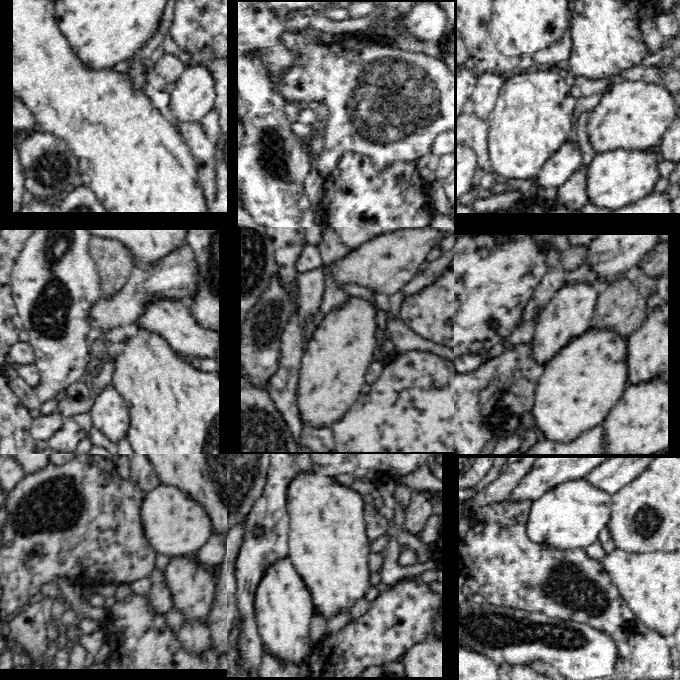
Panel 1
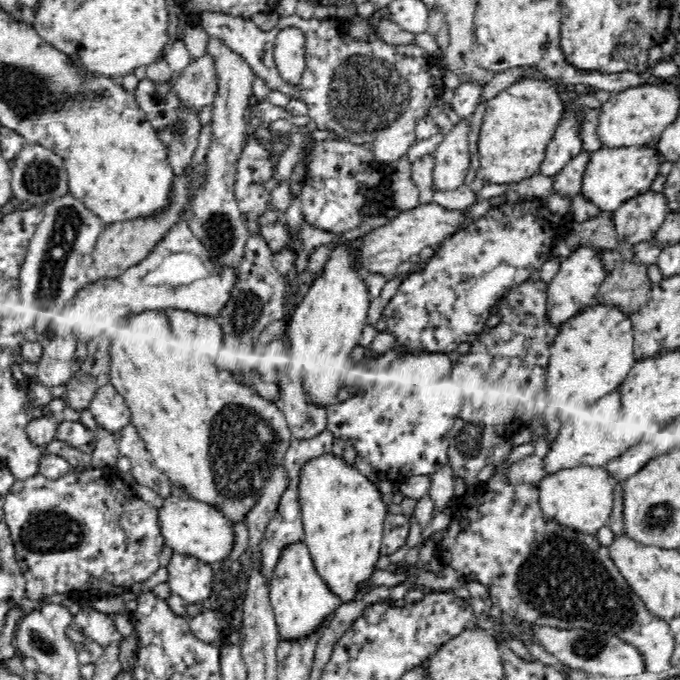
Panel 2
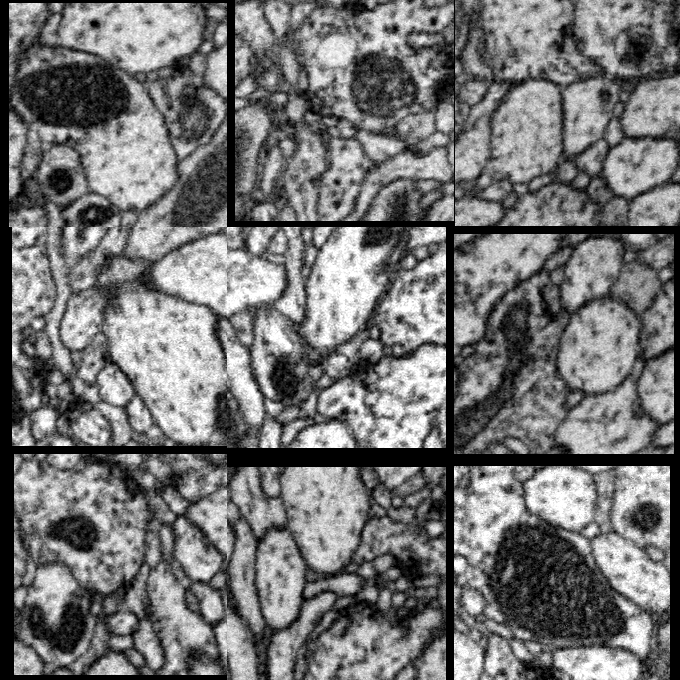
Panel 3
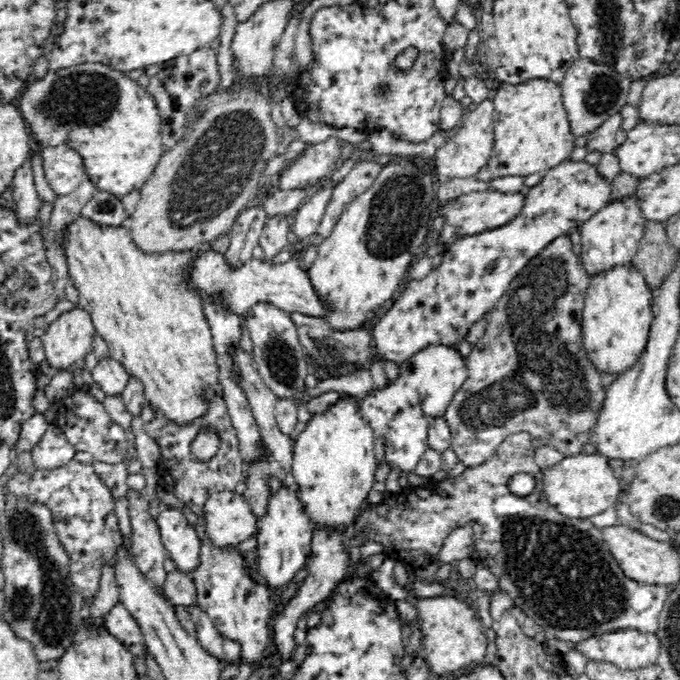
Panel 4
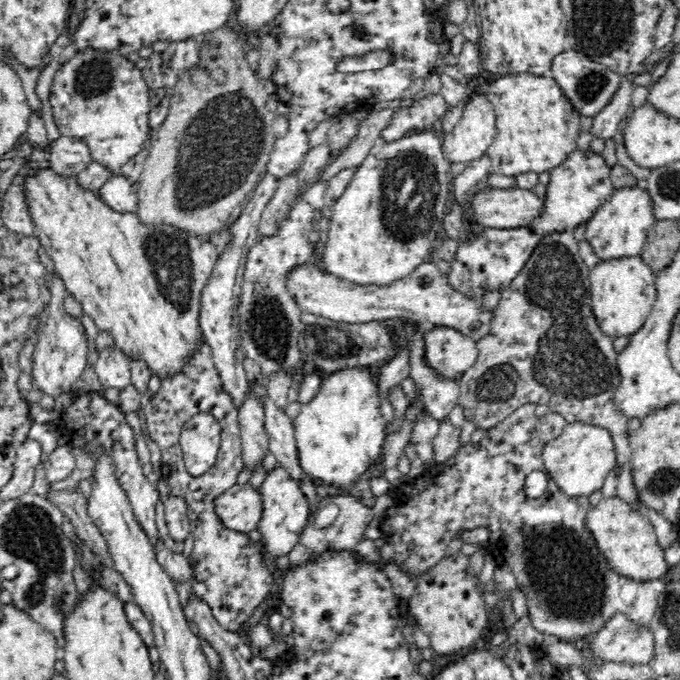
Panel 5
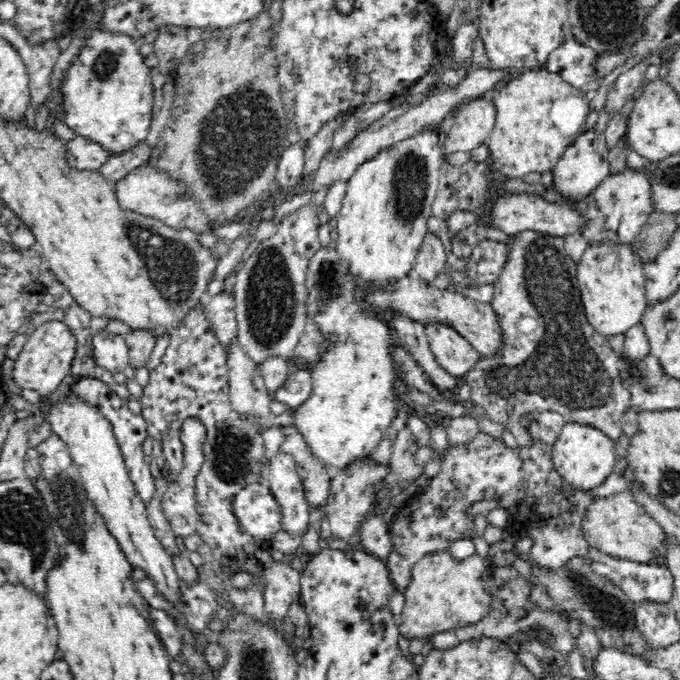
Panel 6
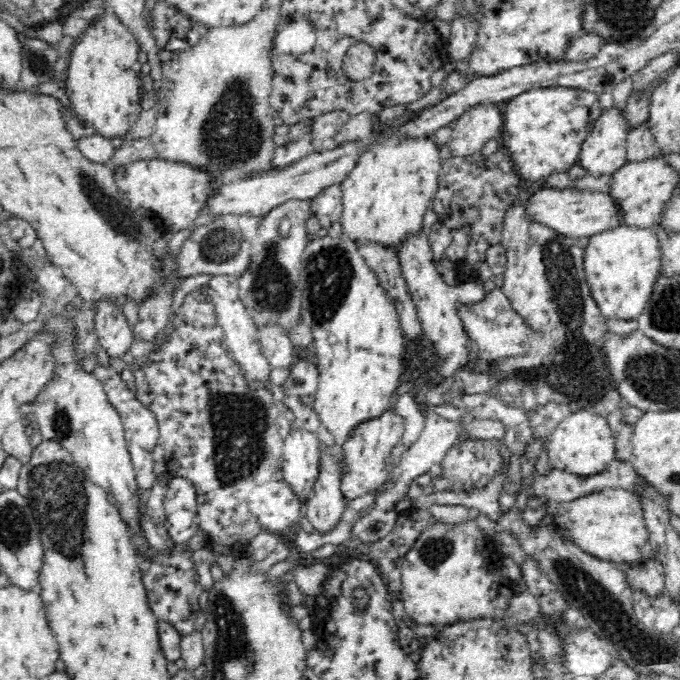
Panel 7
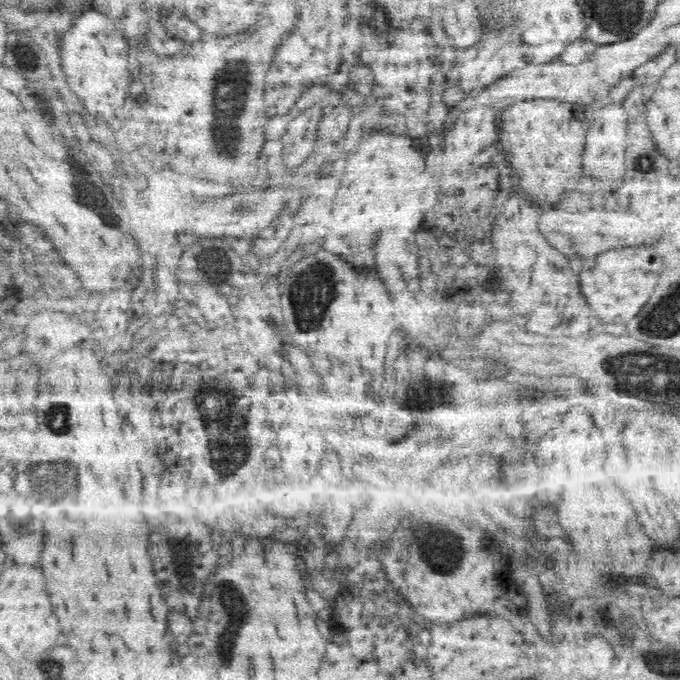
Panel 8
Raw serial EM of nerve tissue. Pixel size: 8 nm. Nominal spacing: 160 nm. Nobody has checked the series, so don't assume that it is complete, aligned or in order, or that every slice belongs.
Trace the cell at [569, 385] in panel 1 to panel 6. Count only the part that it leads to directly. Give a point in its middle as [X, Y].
[611, 277]

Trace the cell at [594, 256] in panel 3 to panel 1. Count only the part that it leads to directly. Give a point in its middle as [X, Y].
[570, 313]

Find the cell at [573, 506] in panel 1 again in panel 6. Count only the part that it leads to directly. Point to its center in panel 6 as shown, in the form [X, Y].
[583, 454]

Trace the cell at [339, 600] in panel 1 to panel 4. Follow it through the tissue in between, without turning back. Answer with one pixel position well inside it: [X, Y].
[335, 461]

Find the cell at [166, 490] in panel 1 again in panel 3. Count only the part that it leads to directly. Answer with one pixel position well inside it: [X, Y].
[226, 518]

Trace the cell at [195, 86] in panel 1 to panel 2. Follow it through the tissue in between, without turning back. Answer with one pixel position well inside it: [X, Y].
[197, 86]

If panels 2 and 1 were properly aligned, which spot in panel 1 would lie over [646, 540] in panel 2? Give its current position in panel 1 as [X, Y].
[641, 540]

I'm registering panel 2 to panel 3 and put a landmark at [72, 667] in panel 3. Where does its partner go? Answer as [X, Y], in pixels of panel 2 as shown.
[66, 674]

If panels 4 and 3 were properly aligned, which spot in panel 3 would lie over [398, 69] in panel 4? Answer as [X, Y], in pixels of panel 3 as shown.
[397, 63]

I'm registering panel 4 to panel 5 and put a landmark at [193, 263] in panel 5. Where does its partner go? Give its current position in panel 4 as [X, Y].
[194, 266]

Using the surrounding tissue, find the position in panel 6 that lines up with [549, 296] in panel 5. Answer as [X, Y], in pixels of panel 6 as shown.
[536, 304]

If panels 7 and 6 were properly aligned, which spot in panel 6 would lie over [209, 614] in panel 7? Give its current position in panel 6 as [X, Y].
[217, 614]

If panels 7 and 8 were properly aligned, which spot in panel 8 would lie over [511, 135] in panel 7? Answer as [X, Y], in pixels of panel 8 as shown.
[507, 144]

